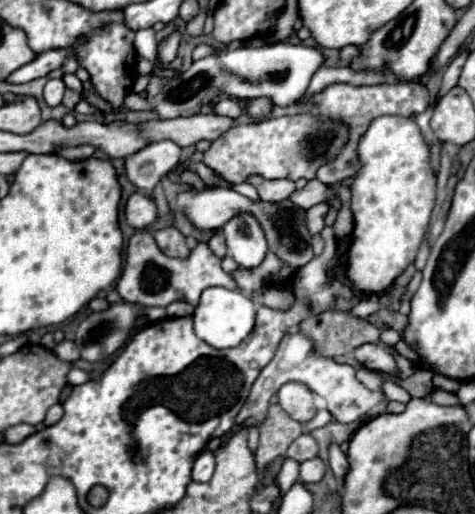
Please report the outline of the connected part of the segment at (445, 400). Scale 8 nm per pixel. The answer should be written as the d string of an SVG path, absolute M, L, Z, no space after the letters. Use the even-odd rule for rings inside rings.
M433 389L429 395L431 401L438 405L458 405L458 401L454 401L454 393L442 391L442 389Z

